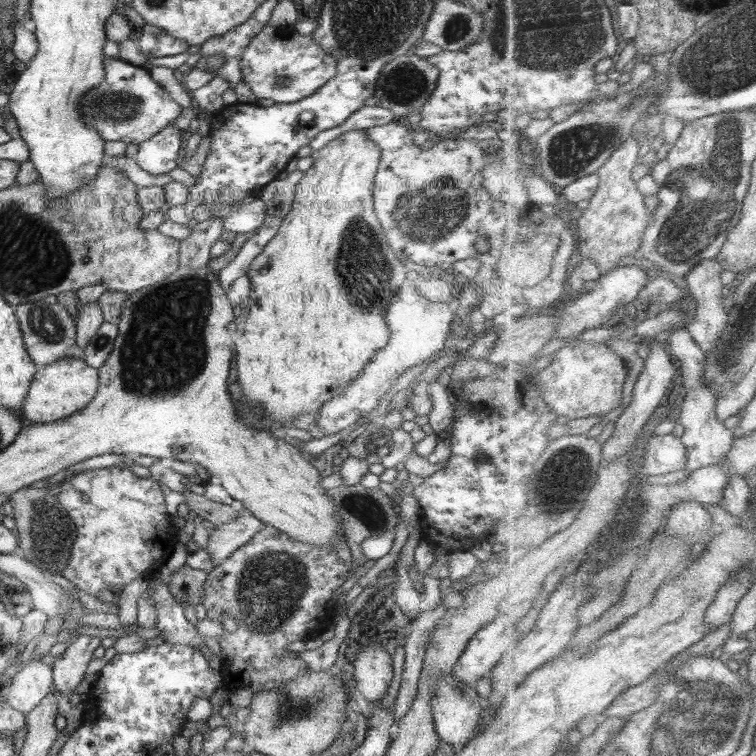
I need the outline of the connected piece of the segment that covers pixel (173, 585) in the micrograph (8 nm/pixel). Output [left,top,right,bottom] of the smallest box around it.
[169,564,209,607]

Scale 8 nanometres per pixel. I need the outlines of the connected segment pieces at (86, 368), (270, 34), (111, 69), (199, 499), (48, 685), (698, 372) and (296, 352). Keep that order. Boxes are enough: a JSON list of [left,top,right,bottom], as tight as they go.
[[20,356,99,424],[240,25,336,104],[81,57,182,144],[182,491,239,525],[6,660,54,715],[666,326,736,472],[232,129,407,425]]

